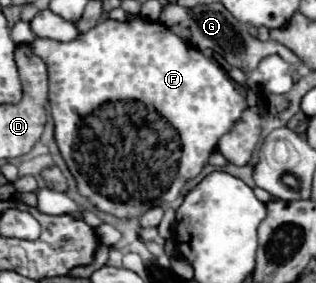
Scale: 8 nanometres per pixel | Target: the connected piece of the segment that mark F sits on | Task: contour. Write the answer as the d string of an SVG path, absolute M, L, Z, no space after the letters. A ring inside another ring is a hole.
M141 17L135 21L129 21L129 23L119 23L119 21L107 19L105 23L99 23L97 27L93 27L91 31L81 33L81 37L75 41L61 43L61 41L51 41L51 39L35 39L31 43L31 47L33 47L33 53L39 55L47 63L47 69L49 69L49 103L51 103L53 121L55 121L55 141L57 141L57 147L59 147L71 175L77 181L77 191L85 199L89 199L89 203L95 205L97 211L109 213L117 219L141 217L145 211L149 211L153 207L169 209L169 205L179 197L185 183L195 179L201 173L211 151L217 147L219 139L231 131L231 127L241 119L241 113L247 107L245 97L237 91L233 79L217 65L217 61L211 61L199 49L181 41L175 33L171 33L161 23L147 21ZM117 101L139 101L143 105L135 105L135 107L129 107L127 111L123 111L121 109L123 105L109 105L109 103L117 103Z

